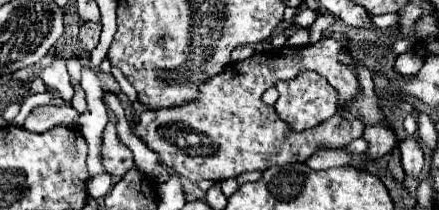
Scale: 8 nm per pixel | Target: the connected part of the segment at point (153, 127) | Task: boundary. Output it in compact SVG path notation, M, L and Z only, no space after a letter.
M323 37L311 47L285 45L281 49L257 51L253 57L231 63L223 73L203 83L193 103L161 111L143 111L135 123L133 135L155 151L163 165L193 183L201 179L225 181L245 171L265 171L273 165L307 161L321 145L329 149L343 147L363 135L363 123L359 119L343 121L337 113L313 129L295 133L291 129L281 129L281 119L275 109L261 101L263 93L271 87L271 75L297 75L307 69L317 71L337 89L339 105L351 101L357 97L357 75L353 67L345 67L337 61L337 53L341 51L345 51L345 43L331 37Z

